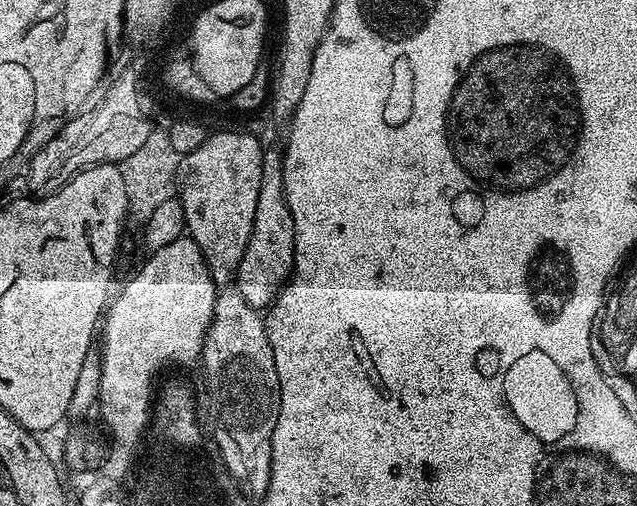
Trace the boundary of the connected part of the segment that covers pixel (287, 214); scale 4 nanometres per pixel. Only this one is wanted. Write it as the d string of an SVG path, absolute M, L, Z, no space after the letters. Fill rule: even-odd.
M267 148L263 152L260 199L256 199L256 219L252 219L252 235L248 239L248 247L244 247L244 259L240 259L240 267L236 274L236 288L240 295L244 295L244 303L248 303L248 307L259 311L269 310L294 271L294 224L292 211L288 211L288 199L284 191L282 154L281 148Z

